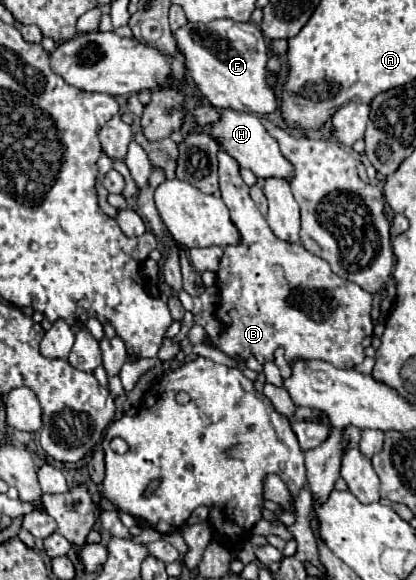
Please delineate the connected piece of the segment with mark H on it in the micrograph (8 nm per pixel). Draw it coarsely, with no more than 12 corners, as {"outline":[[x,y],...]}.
{"outline":[[221,109],[211,137],[259,179],[293,177],[261,117]]}

